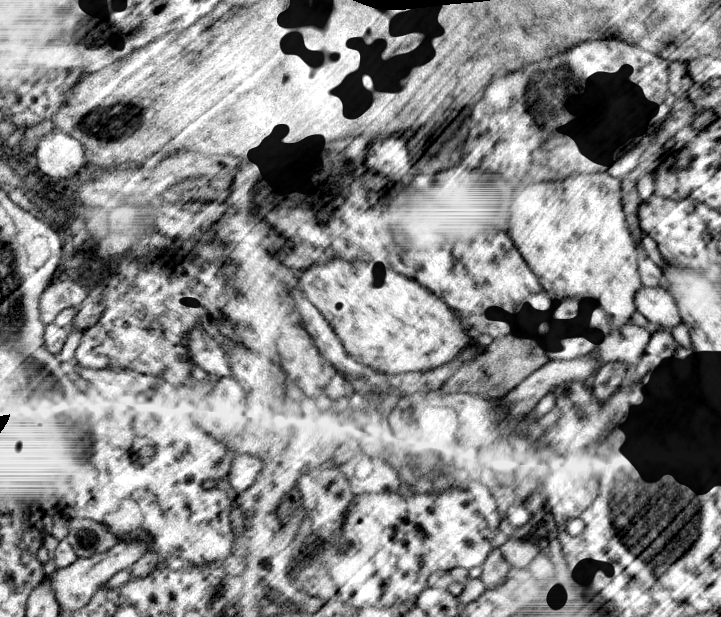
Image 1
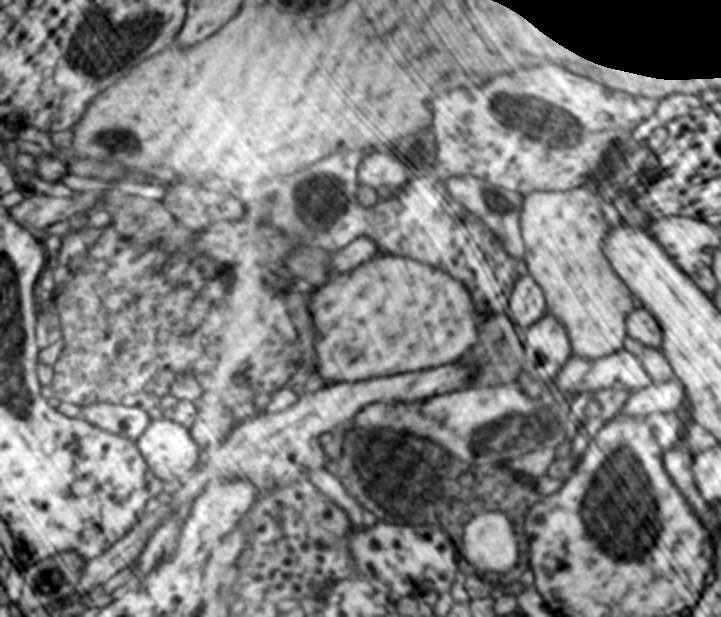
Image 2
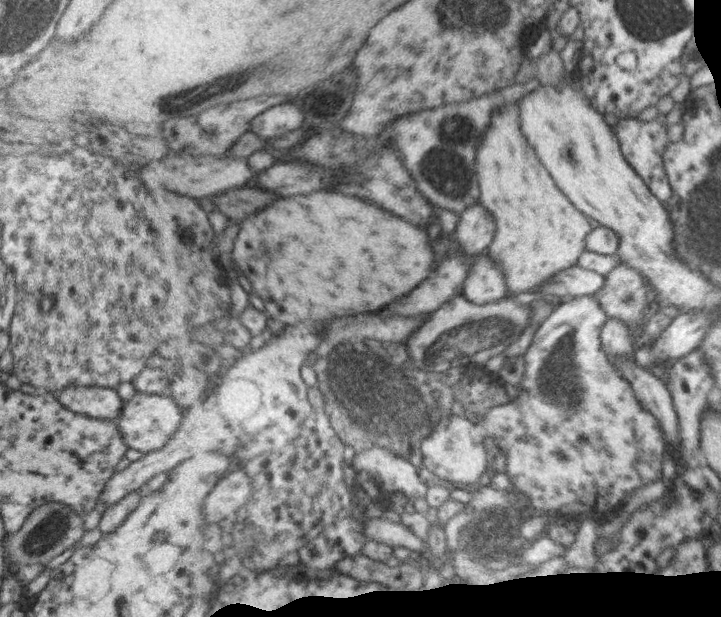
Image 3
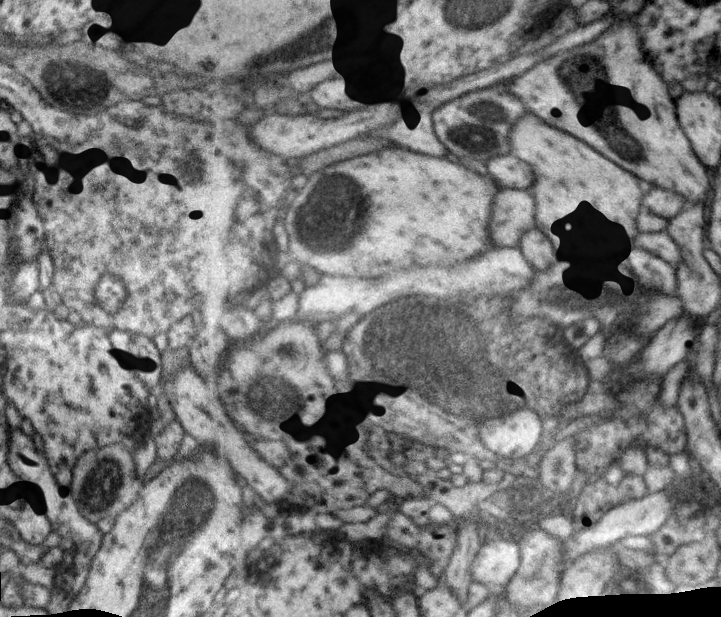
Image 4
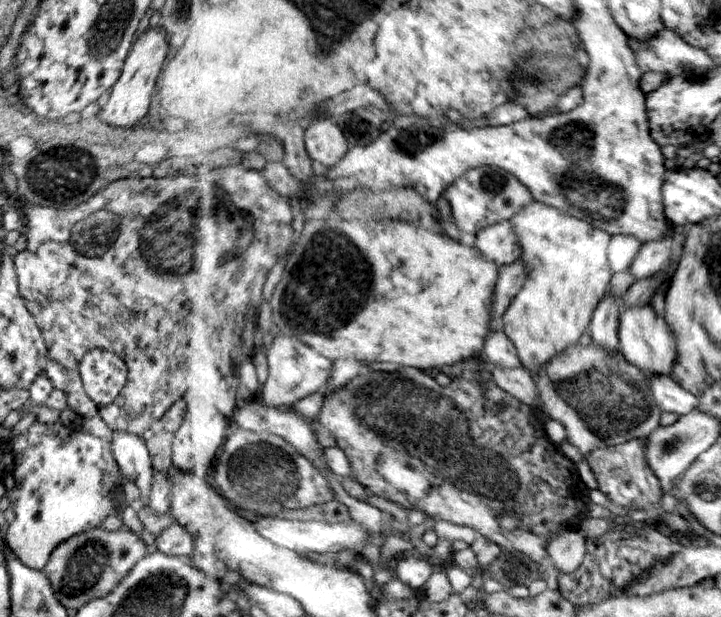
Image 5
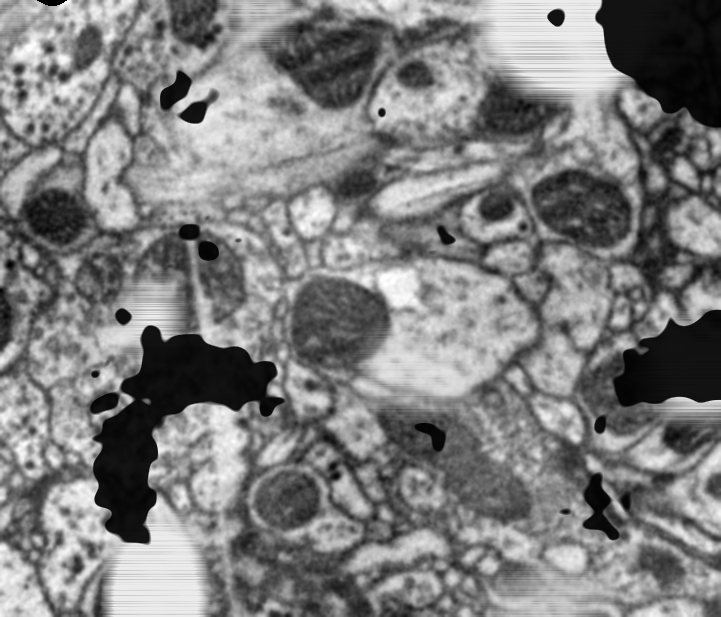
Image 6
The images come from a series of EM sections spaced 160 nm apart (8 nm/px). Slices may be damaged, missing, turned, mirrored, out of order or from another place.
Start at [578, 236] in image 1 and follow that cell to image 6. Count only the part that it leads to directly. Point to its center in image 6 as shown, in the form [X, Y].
[576, 311]

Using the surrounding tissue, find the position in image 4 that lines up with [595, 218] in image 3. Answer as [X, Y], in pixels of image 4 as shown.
[645, 179]

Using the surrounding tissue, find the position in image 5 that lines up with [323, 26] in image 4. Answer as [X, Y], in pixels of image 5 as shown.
[299, 66]

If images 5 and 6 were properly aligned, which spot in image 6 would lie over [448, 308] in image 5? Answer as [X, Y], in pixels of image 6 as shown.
[453, 326]

